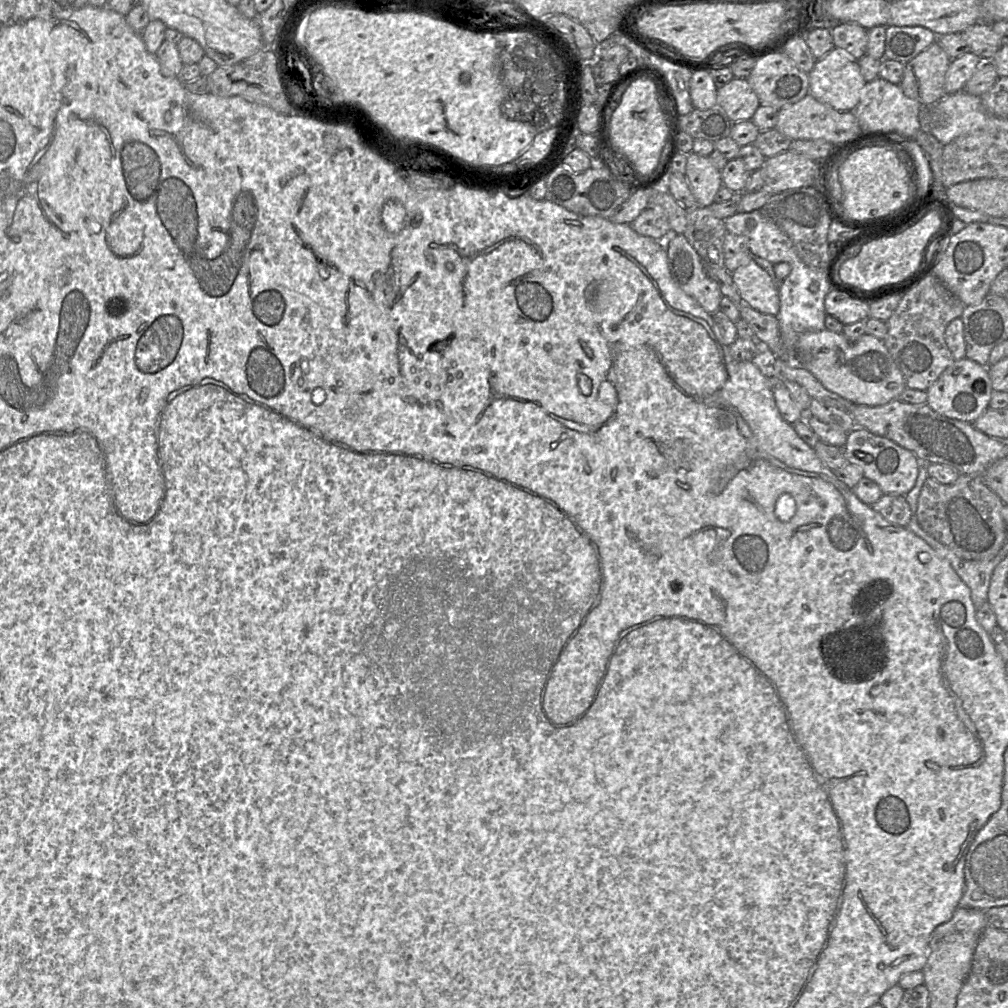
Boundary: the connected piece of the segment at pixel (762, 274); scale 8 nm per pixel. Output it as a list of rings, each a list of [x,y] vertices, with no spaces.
[[[749,258],[731,273],[741,298],[753,309],[776,315],[780,309],[778,284],[754,260]]]

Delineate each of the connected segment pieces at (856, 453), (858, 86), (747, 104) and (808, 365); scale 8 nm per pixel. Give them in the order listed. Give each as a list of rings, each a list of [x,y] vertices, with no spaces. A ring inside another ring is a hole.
[[[855,427],[848,433],[843,449],[847,462],[860,467],[863,476],[877,483],[884,494],[905,496],[914,487],[919,474],[919,459],[892,440]]]
[[[836,47],[816,60],[808,75],[809,93],[837,111],[853,110],[866,85],[858,60]]]
[[[733,78],[717,89],[717,105],[734,123],[751,120],[760,101],[746,78]]]
[[[828,329],[806,331],[798,337],[796,343],[796,362],[811,372],[828,390],[858,405],[879,406],[898,399],[907,387],[902,372],[897,367],[884,340],[867,333],[857,339],[848,339],[841,333]]]

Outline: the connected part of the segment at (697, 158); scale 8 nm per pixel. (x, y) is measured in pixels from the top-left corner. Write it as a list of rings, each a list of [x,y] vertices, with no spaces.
[[[688,154],[685,176],[699,206],[709,207],[714,203],[714,196],[723,182],[721,170],[712,164],[708,156]]]

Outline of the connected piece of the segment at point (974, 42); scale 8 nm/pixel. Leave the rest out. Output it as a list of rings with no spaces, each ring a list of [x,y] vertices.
[[[978,22],[969,26],[961,35],[969,47],[969,52],[976,54],[983,61],[990,61],[1002,47],[999,36],[989,22]]]

